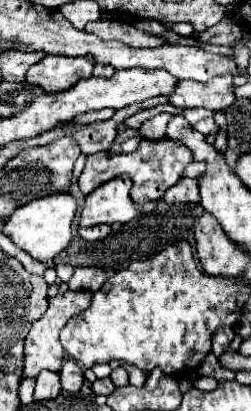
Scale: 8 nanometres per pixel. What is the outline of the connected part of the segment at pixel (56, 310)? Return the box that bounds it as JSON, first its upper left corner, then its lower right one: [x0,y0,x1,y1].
[22,291,92,379]

